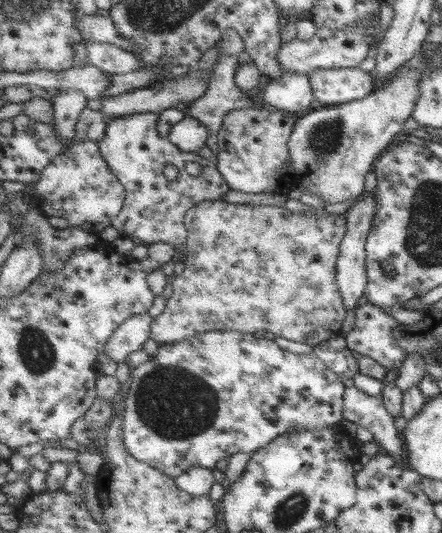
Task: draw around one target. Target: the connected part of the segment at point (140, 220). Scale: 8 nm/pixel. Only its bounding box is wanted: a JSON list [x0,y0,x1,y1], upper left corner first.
[98,112,231,261]

